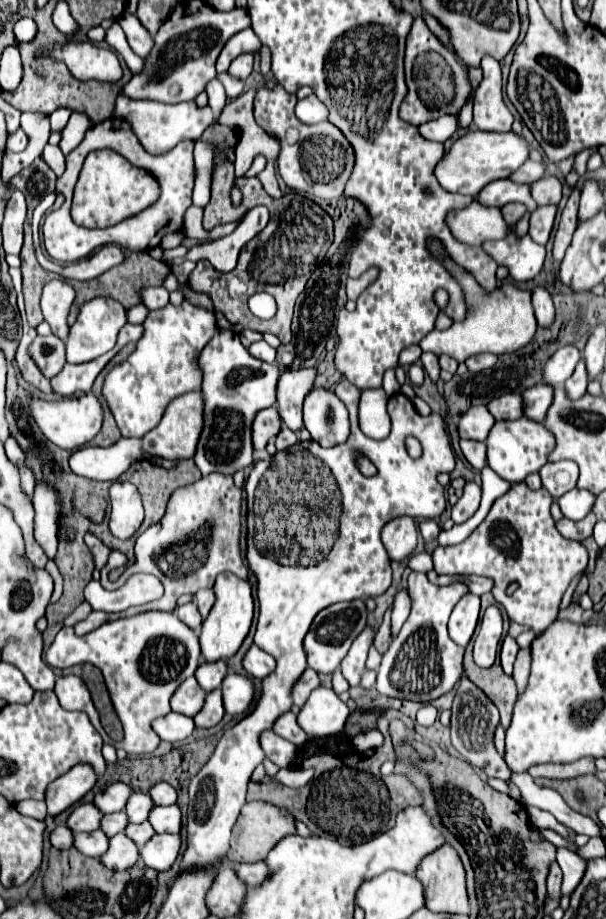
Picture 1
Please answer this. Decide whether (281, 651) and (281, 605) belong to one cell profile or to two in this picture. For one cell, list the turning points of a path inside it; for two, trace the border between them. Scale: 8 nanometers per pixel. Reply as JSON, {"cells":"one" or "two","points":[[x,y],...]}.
{"cells":"one","points":[[281,627]]}

